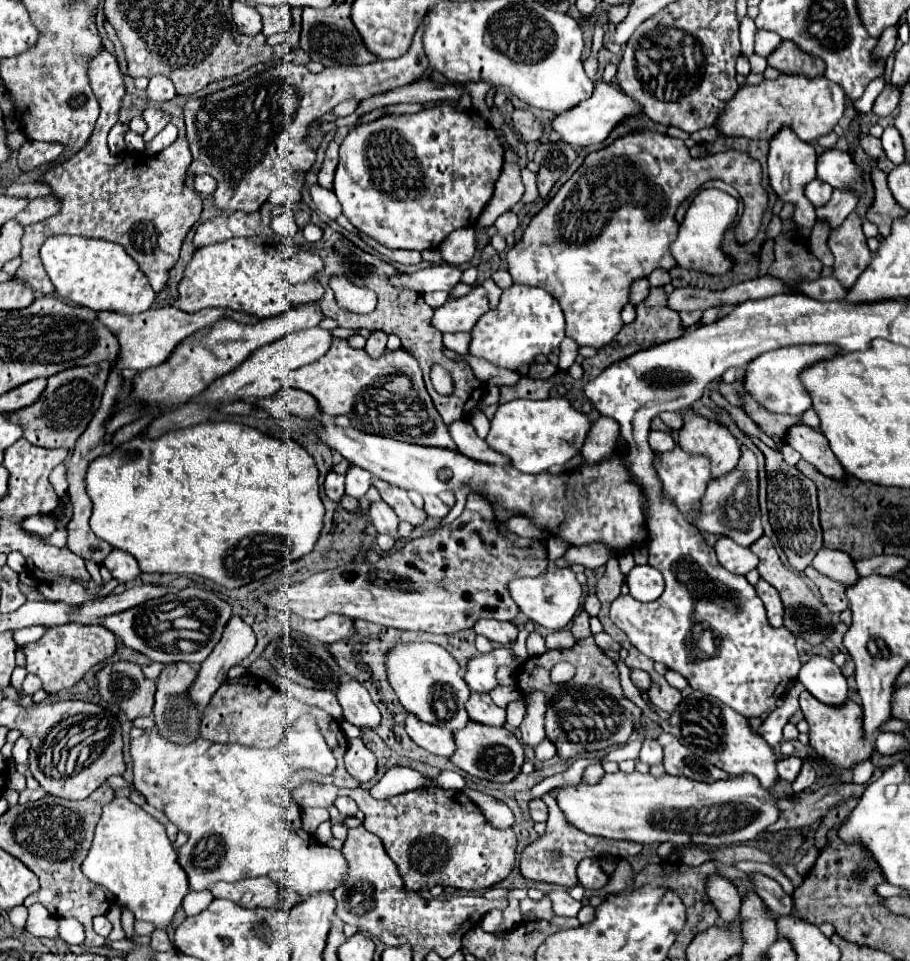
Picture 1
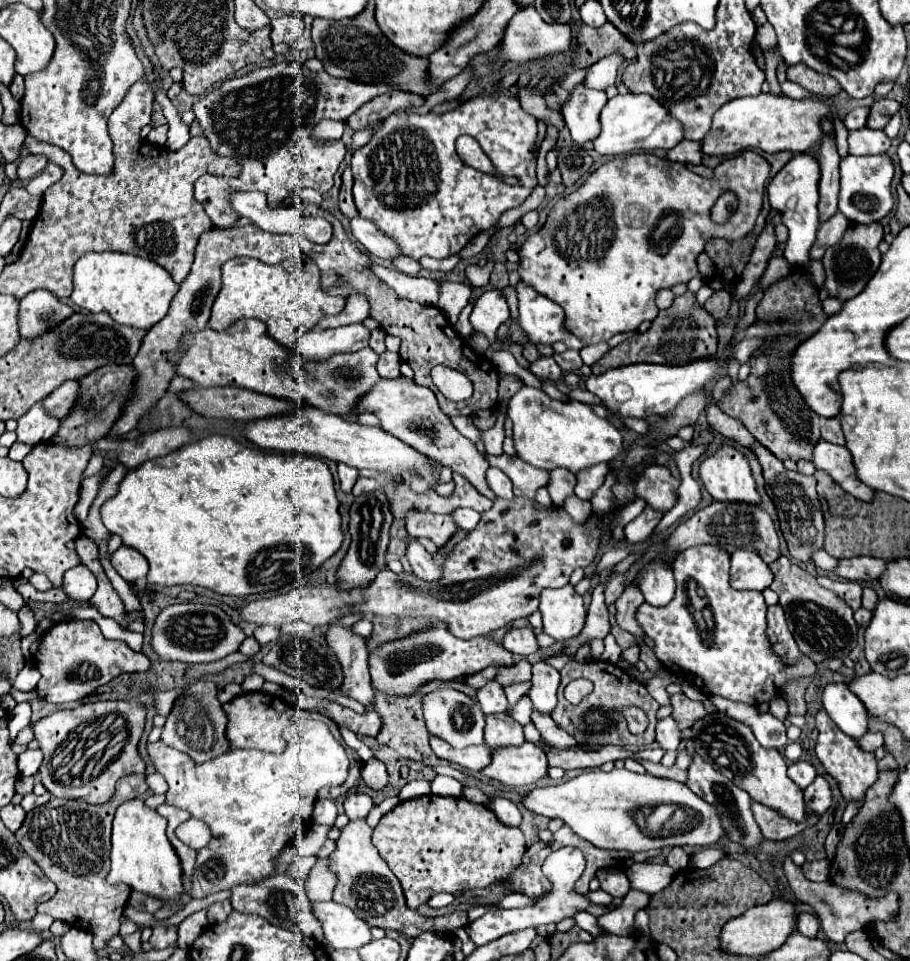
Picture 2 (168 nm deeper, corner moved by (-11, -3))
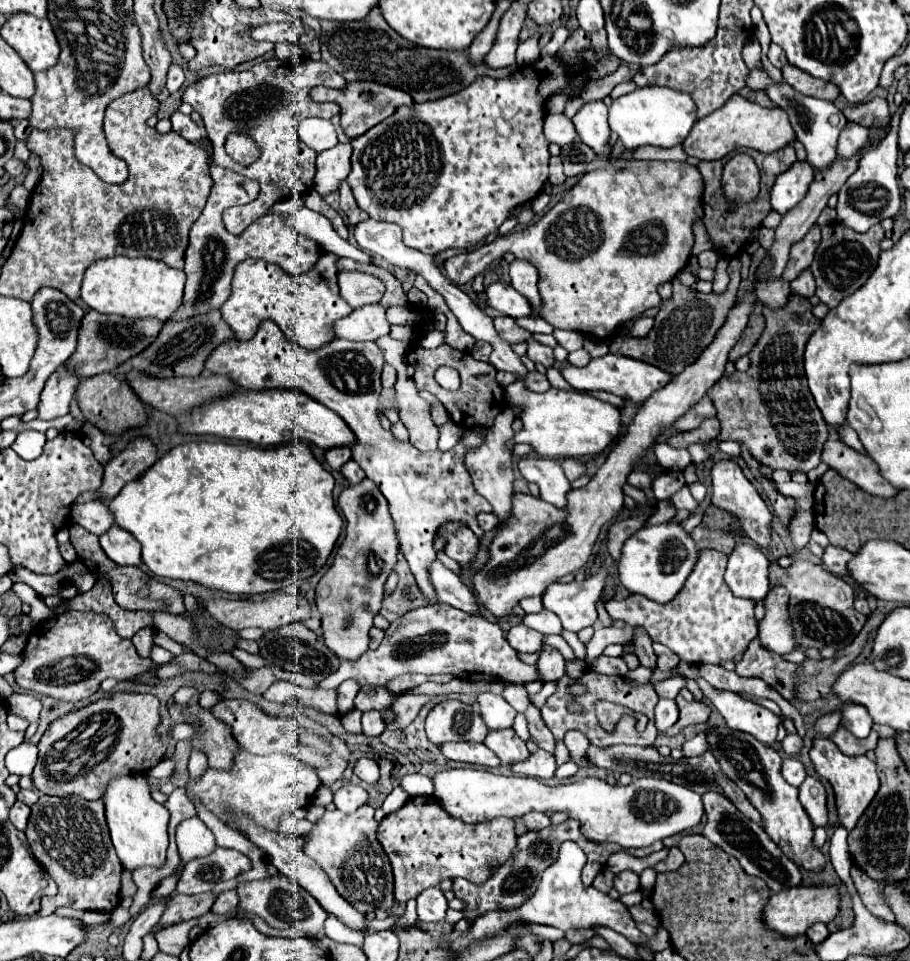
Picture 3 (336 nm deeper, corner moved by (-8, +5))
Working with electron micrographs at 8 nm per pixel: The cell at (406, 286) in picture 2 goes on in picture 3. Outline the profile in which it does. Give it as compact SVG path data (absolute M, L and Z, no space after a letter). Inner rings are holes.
M296 198L278 200L270 208L270 212L282 216L288 226L292 226L296 232L308 236L310 240L314 240L324 252L332 252L336 256L346 256L360 264L374 264L370 254L352 246L348 240L342 240L324 214L314 212L306 206L296 206L296 202L302 202L302 200L296 200Z

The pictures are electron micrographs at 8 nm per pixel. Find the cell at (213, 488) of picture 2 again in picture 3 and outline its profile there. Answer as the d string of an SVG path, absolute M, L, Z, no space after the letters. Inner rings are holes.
M202 440L202 442L186 442L186 444L180 444L180 446L172 448L170 452L166 452L160 460L156 460L156 464L152 464L134 482L128 482L120 490L120 494L108 502L108 510L114 516L114 524L124 528L126 532L130 532L142 544L142 554L144 554L142 560L156 576L192 580L192 582L198 582L198 584L214 588L214 590L250 596L250 594L274 592L274 590L286 588L298 580L310 578L314 572L318 572L326 564L326 560L328 560L328 556L330 556L330 552L332 552L332 548L342 532L342 518L336 512L335 501L332 498L334 487L334 476L314 458L314 454L306 442L294 442L290 446L262 450L262 448L248 446L248 444Z

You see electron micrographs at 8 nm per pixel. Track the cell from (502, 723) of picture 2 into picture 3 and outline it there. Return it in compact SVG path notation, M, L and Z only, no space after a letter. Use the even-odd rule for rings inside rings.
M488 730L484 744L492 752L496 752L496 756L502 760L502 764L512 764L512 762L524 760L530 754L524 740L520 740L514 730Z

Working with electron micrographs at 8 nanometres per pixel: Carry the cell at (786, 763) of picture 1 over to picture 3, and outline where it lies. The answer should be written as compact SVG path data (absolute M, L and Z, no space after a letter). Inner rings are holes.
M788 756L782 762L782 776L786 778L788 784L800 786L804 782L804 778L806 778L806 768L804 768L804 764L798 758Z

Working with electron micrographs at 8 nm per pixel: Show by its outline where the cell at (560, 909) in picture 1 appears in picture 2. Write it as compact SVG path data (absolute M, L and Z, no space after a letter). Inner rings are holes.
M581 912L579 916L575 916L575 924L579 926L579 928L583 928L583 930L587 930L593 938L597 938L597 936L601 936L601 934L605 934L605 930L597 924L597 920L595 920L595 916L591 916L591 914L587 914L587 912Z

